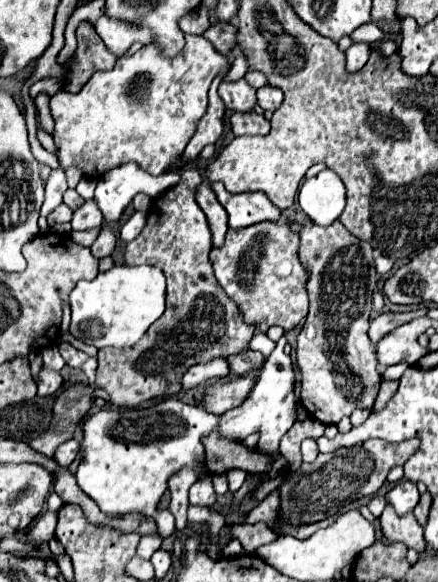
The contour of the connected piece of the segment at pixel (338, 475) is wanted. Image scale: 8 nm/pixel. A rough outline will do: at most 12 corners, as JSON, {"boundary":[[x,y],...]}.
{"boundary":[[369,439],[261,483],[239,511],[275,487],[293,525],[373,495],[419,439]]}

